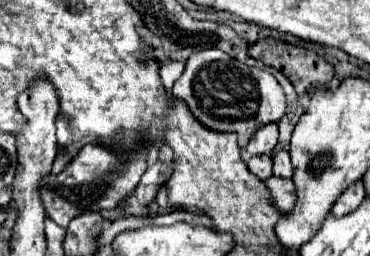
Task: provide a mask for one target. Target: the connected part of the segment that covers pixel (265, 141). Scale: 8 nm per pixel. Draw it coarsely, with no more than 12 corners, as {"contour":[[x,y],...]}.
{"contour":[[277,123],[261,127],[247,143],[251,155],[271,155],[277,145]]}

